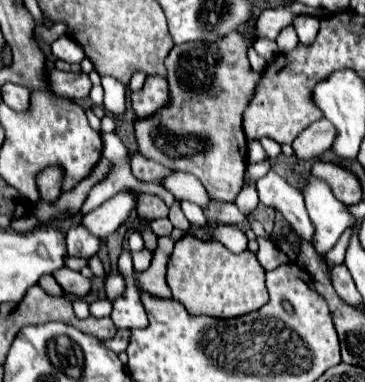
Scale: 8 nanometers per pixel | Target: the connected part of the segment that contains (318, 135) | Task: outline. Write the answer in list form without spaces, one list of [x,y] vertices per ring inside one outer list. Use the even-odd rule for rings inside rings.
[[[320,119],[306,127],[292,143],[298,159],[314,159],[332,147],[336,139],[336,127],[328,119]]]

